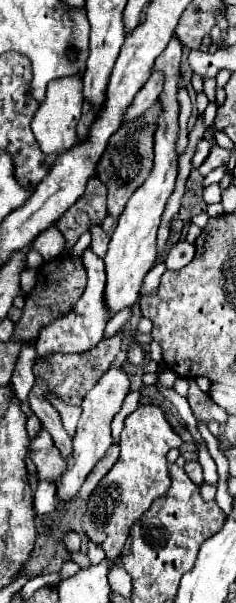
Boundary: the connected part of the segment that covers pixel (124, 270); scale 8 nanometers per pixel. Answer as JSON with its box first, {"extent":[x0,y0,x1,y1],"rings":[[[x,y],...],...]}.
{"extent":[105,41,181,317],"rings":[[[169,41],[167,49],[157,57],[153,71],[159,71],[165,75],[165,87],[163,93],[159,95],[163,113],[159,117],[159,127],[155,133],[155,165],[149,175],[149,179],[131,195],[125,211],[121,213],[117,227],[111,235],[109,249],[105,255],[105,271],[107,271],[107,283],[105,283],[105,303],[109,317],[119,313],[121,309],[133,305],[139,299],[139,289],[143,283],[145,273],[155,265],[157,259],[157,229],[161,221],[161,213],[165,209],[167,199],[171,197],[175,189],[175,179],[177,179],[177,153],[175,153],[175,143],[179,135],[179,103],[177,103],[177,79],[179,79],[179,61],[181,61],[181,43],[179,41]]]}

